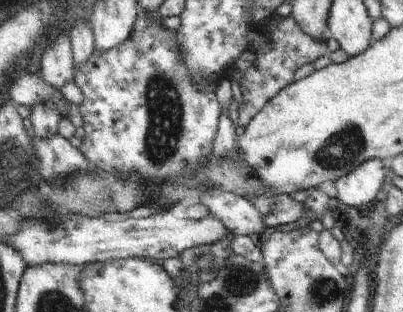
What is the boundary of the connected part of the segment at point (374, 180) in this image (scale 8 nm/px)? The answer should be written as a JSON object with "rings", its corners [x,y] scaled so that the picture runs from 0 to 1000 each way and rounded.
{"rings":[[[933,506],[891,522],[876,548],[829,577],[829,635],[859,660],[903,660],[943,609],[950,583],[950,529]]]}

